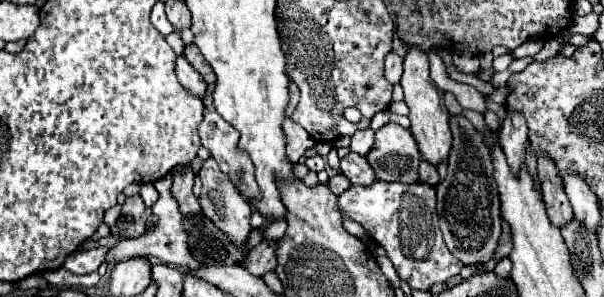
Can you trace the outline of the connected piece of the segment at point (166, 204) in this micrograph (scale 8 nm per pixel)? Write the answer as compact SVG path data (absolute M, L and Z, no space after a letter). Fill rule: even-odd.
M171 174L163 176L163 178L157 180L153 186L155 186L157 192L159 192L159 200L157 200L155 206L153 206L153 214L159 218L159 224L155 226L155 230L143 234L143 236L137 238L137 240L121 240L121 242L109 252L107 262L109 262L109 260L127 260L127 258L133 258L133 256L141 256L141 258L151 258L151 256L155 256L155 258L159 258L159 260L163 260L163 262L171 262L171 264L175 264L175 266L179 266L179 268L187 268L187 270L199 268L201 264L191 256L189 246L187 246L187 234L185 234L185 230L183 230L183 216L181 216L181 212L179 212L179 204L177 204L177 200L175 200L173 194L171 194Z

